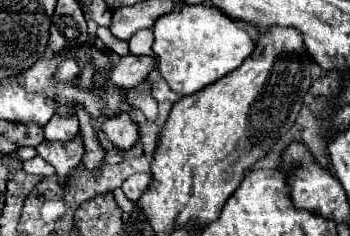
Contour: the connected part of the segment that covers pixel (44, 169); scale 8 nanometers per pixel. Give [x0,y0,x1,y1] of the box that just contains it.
[23,156,55,176]

